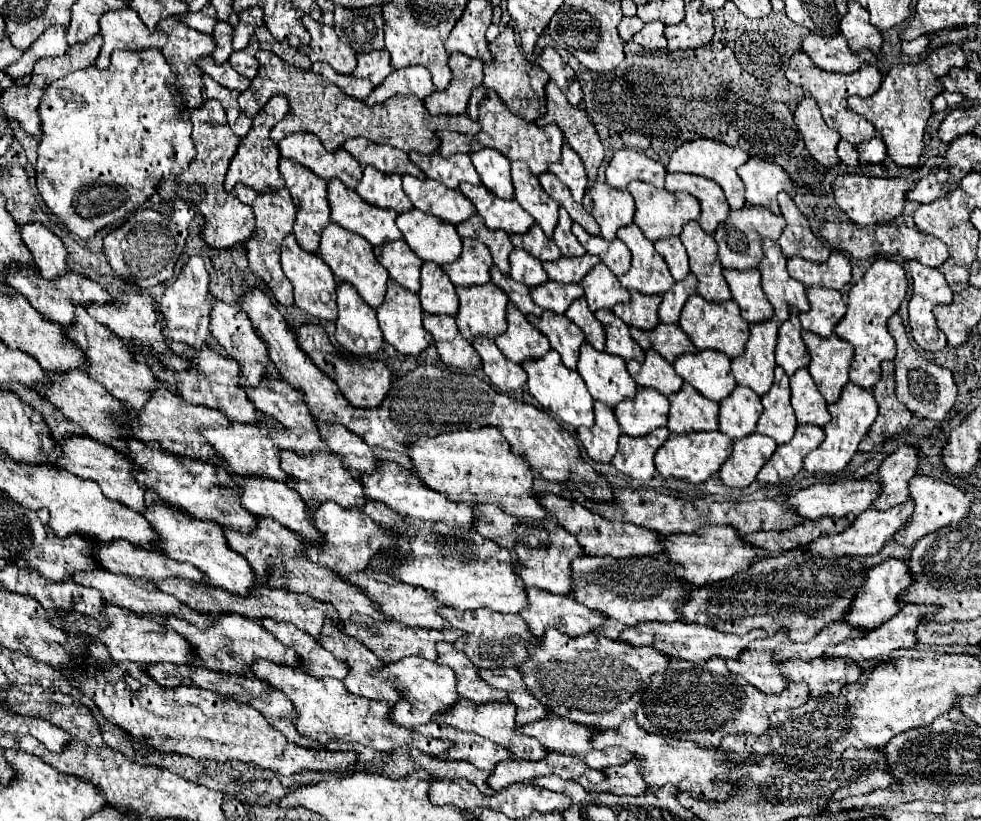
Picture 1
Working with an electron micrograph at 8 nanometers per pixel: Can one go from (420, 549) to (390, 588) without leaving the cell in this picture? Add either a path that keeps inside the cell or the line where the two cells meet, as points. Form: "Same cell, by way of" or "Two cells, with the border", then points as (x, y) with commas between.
Two cells, with the border (370, 568), (388, 573), (403, 583), (429, 590), (434, 594), (434, 598), (437, 598), (437, 601), (442, 603), (442, 606)

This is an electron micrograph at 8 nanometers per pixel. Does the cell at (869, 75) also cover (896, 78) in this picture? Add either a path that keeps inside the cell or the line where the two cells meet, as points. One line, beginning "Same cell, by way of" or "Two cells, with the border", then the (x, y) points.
Two cells, with the border (877, 135), (875, 126), (870, 121), (867, 121), (867, 119), (848, 108), (847, 99), (855, 95), (864, 98), (872, 97), (881, 88), (884, 77)

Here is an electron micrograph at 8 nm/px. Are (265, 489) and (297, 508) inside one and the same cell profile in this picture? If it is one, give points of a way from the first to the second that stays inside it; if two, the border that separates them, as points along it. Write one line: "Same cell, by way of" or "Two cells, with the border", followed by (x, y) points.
Same cell, by way of (271, 497)

